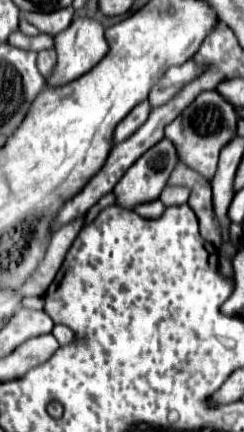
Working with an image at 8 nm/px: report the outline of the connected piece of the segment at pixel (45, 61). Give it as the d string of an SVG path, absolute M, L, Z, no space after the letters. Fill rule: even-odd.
M40 51L38 53L38 69L44 77L50 75L54 63L56 63L56 51Z

